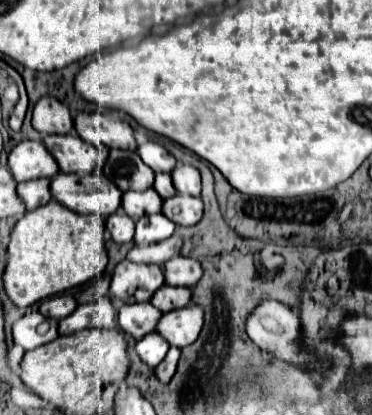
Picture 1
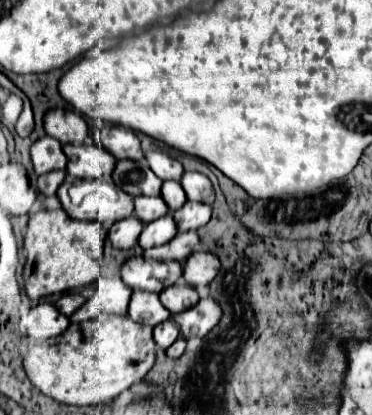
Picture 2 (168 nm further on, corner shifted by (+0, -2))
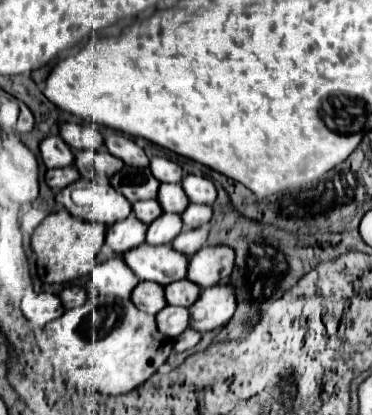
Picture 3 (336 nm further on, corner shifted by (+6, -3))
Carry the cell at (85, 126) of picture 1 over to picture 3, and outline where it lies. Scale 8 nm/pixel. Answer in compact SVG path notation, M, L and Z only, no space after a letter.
M114 132L114 134L106 136L106 148L110 154L120 158L124 164L138 166L138 168L146 168L150 164L146 152L132 138L128 138L122 132Z

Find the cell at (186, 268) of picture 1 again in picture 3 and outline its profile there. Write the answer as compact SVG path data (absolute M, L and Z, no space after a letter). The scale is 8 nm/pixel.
M204 246L190 258L188 280L200 288L208 288L228 280L232 268L234 250L230 250L230 246Z

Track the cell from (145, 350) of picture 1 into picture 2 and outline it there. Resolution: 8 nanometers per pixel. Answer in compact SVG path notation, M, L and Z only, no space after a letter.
M164 321L154 327L154 343L162 351L166 351L176 339L178 339L178 327L174 325L174 321Z

